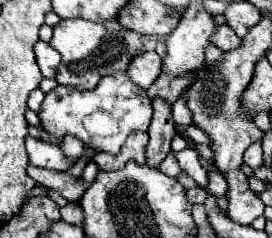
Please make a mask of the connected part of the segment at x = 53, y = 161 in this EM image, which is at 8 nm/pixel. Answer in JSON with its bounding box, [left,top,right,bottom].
[25,136,73,172]

